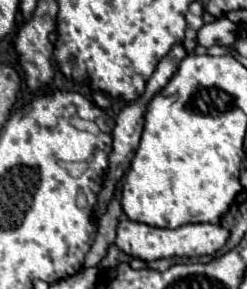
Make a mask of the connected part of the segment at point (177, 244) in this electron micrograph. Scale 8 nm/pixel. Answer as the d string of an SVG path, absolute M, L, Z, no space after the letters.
M121 217L119 225L117 225L115 241L123 253L127 253L131 257L139 257L143 261L173 259L173 257L203 257L203 255L213 255L215 251L219 251L225 245L227 229L223 229L221 225L211 225L211 223L183 225L177 229L159 229L159 227L135 223L127 217Z

